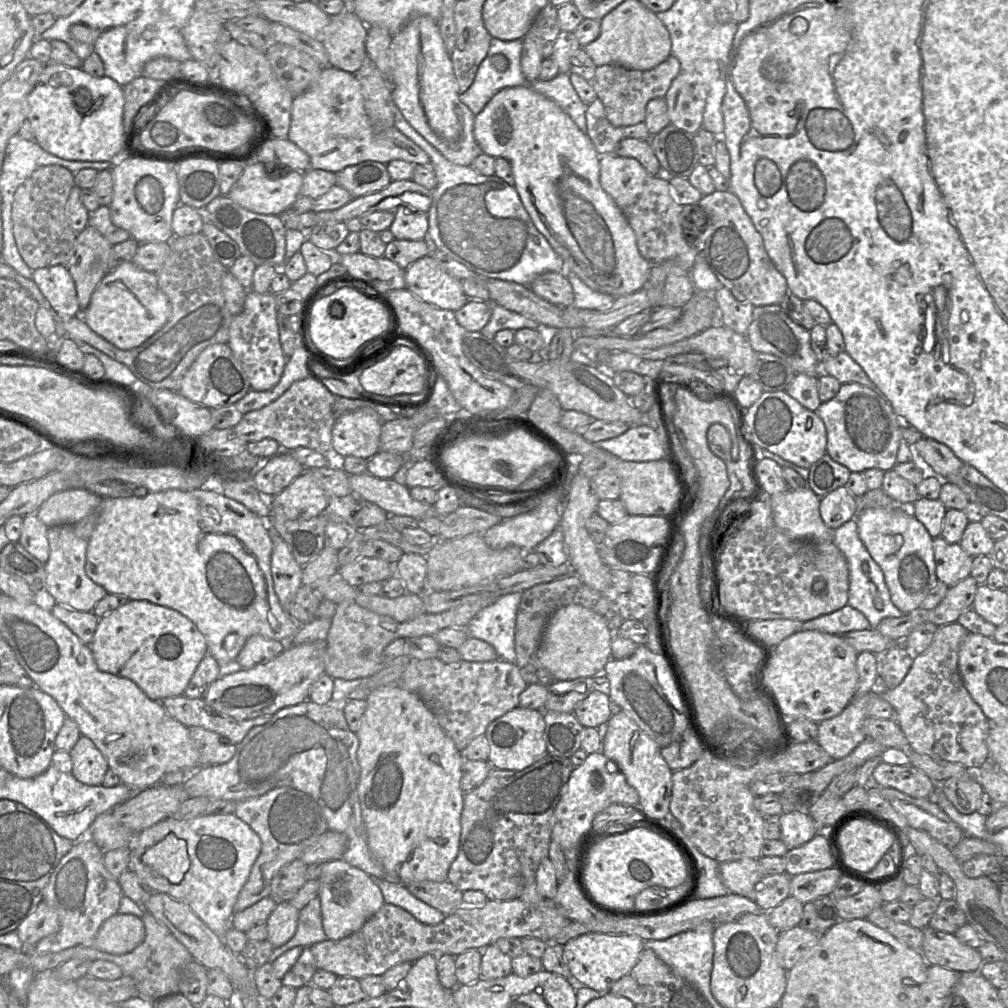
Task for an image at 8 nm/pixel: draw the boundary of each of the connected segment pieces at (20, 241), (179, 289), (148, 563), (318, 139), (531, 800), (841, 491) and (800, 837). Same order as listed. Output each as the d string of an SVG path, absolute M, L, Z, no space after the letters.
M47 165L36 169L16 190L12 204L13 234L21 257L32 270L68 266L75 254L77 234L66 216L67 201L74 185L74 174L68 169Z
M203 233L183 237L173 237L169 241L170 253L156 272L160 289L168 298L171 314L166 324L139 347L122 350L111 344L92 331L81 316L61 318L66 336L74 341L83 341L112 359L127 366L138 380L152 388L165 388L179 391L181 381L189 367L199 354L208 346L217 343L227 343L229 340L229 326L233 315L229 312L223 293L222 278L228 271L214 256L209 242Z
M199 488L188 491L168 489L159 492L148 492L145 496L131 497L101 497L87 489L67 489L51 495L36 511L37 517L47 526L62 524L74 525L90 513L97 513L97 524L88 539L85 561L85 573L107 593L126 597L129 600L148 601L150 603L174 609L192 621L206 639L208 654L224 669L234 665L235 658L252 635L262 635L266 638L288 642L299 627L299 624L281 605L273 586L271 575L271 554L273 549L272 529L265 519L259 517L244 505L228 498L219 492L218 488Z
M332 66L322 68L318 79L293 99L287 139L309 155L310 169L338 173L365 161L387 164L392 160L404 160L430 164L428 154L394 126L375 131L366 114L357 77Z
M550 754L520 771L493 768L480 786L464 794L459 848L447 881L462 892L481 891L488 900L519 899L527 884L536 883L539 864L549 857L554 811L566 791L573 769L570 758Z
M839 487L820 499L819 511L826 526L836 530L849 520L855 519L858 499L846 487Z
M792 811L782 813L776 819L781 829L780 839L789 850L805 844L820 832L818 824L809 813Z

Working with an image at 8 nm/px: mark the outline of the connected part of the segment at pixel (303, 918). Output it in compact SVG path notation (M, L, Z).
M313 898L299 911L298 925L294 936L284 945L275 948L267 963L273 963L279 956L298 946L308 946L327 940L322 925L321 902Z

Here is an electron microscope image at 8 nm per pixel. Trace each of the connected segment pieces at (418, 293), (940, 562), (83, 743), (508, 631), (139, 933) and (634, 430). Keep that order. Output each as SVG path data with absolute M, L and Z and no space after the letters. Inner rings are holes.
M430 255L405 269L405 282L416 297L442 309L456 312L469 301L458 282Z
M940 536L933 539L933 549L938 580L950 587L970 576L973 557L959 543L949 543Z
M81 735L69 754L73 764L71 774L78 781L90 786L102 785L109 765L88 737Z
M522 592L501 596L478 612L466 626L470 637L492 645L498 659L516 664L515 628Z
M117 913L100 926L93 948L109 954L121 955L134 950L145 938L142 918Z
M649 425L629 427L623 434L592 443L624 461L648 462L665 459L665 448Z

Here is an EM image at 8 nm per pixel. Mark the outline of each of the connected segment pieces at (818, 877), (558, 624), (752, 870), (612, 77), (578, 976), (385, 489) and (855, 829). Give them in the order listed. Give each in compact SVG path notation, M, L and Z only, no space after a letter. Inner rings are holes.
M831 868L791 876L790 895L802 903L831 895L841 876Z
M570 604L558 609L549 619L537 651L537 658L557 681L593 677L601 674L611 659L611 642L614 631L608 627L607 620L600 614L579 604Z
M742 858L719 865L720 878L730 893L755 901L755 885L764 877L758 859Z
M674 55L650 70L633 70L605 64L596 67L591 83L604 105L609 122L615 127L626 127L644 122L647 103L653 98L664 97L681 70L681 64Z
M586 933L563 945L563 955L574 982L598 992L609 992L611 986L627 975L639 960L644 941L638 936Z
M367 471L362 474L349 475L351 493L383 508L389 515L411 516L422 520L438 516L434 505L414 500L409 489L403 483L399 472L393 479L377 478Z
M854 821L839 836L845 863L870 872L892 844L891 835L884 829L865 821Z

